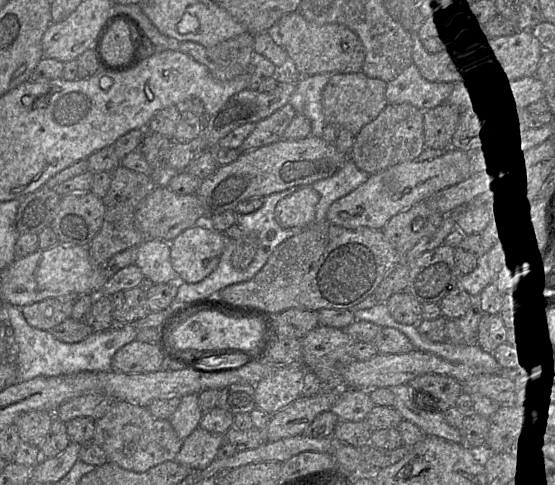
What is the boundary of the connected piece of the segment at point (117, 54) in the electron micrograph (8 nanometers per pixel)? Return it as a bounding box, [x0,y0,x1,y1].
[101,21,134,64]

